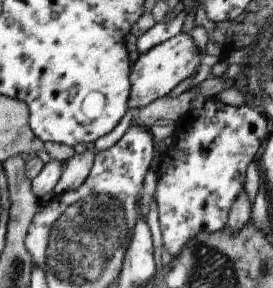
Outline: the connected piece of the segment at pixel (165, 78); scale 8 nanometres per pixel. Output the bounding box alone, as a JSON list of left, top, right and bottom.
[129,33,200,112]

